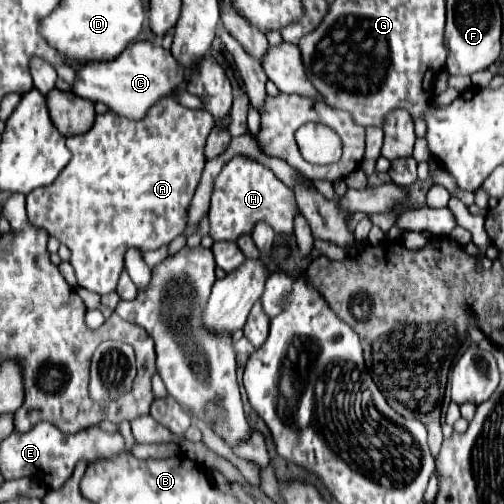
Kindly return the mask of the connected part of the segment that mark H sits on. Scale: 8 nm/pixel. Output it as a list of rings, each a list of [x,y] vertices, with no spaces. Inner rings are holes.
[[[233,157],[225,169],[215,179],[215,189],[211,195],[211,237],[215,241],[237,241],[239,235],[251,233],[257,221],[269,223],[277,237],[289,239],[293,235],[293,217],[297,213],[295,195],[289,187],[285,187],[271,169],[253,159]]]

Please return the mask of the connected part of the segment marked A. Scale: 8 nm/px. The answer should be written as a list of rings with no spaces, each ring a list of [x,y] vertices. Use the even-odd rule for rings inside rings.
[[[161,99],[151,107],[143,121],[131,121],[107,111],[95,117],[95,123],[87,133],[67,139],[67,147],[73,153],[69,165],[53,185],[27,195],[27,217],[33,227],[45,229],[51,237],[57,237],[59,243],[69,247],[79,287],[99,295],[115,291],[123,271],[123,257],[129,247],[141,251],[159,249],[185,229],[187,207],[205,167],[203,149],[213,123],[213,115],[205,109],[187,109],[173,99]]]

